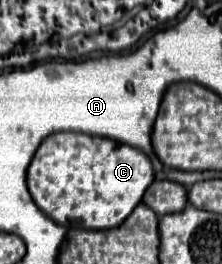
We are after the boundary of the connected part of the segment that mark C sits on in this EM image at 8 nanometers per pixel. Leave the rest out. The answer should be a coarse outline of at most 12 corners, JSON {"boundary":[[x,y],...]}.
{"boundary":[[82,132],[42,140],[36,206],[114,228],[154,180],[148,156]]}

